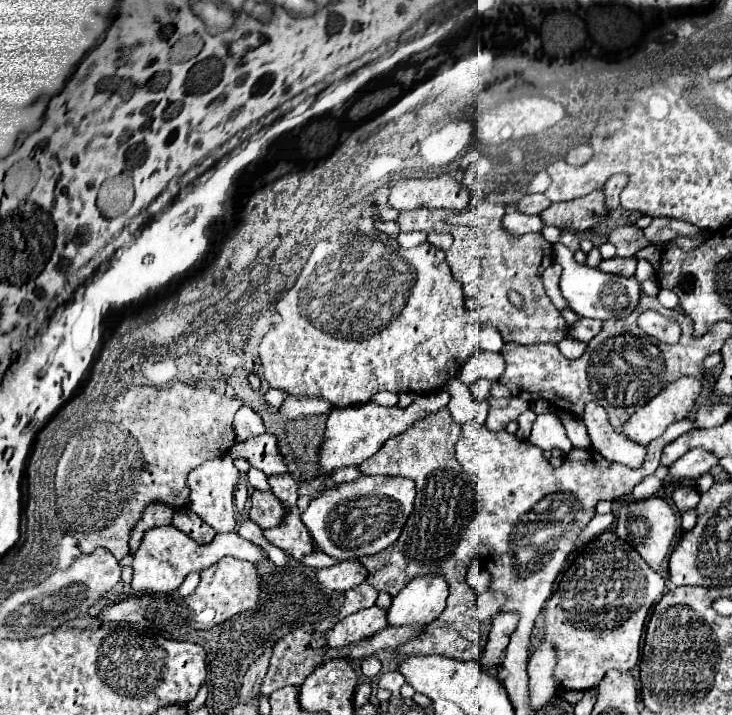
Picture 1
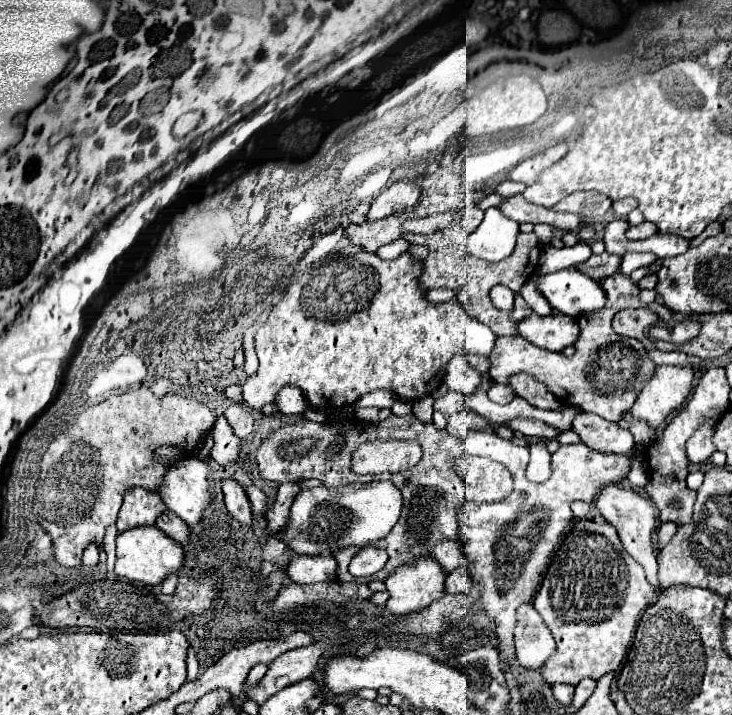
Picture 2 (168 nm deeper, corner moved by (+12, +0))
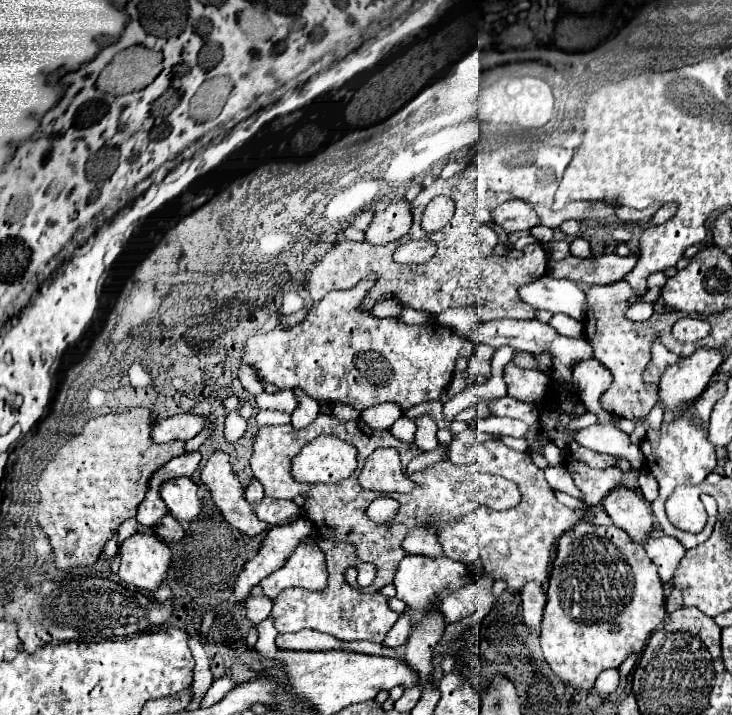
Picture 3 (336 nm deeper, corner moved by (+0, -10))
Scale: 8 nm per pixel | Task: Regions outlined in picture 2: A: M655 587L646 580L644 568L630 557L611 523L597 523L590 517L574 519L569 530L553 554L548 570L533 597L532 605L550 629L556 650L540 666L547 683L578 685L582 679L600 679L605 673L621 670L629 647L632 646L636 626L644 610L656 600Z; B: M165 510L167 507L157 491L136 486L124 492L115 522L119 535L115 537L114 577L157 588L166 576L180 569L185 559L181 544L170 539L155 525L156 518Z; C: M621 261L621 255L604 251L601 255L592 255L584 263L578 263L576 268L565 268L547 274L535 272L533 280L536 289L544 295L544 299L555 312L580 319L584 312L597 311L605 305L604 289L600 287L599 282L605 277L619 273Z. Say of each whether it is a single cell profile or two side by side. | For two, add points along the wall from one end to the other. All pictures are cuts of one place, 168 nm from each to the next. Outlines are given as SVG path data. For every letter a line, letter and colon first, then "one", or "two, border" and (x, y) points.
A: one
B: two, border (154, 524), (127, 528), (119, 534)
C: two, border (575, 268), (587, 274), (598, 282)

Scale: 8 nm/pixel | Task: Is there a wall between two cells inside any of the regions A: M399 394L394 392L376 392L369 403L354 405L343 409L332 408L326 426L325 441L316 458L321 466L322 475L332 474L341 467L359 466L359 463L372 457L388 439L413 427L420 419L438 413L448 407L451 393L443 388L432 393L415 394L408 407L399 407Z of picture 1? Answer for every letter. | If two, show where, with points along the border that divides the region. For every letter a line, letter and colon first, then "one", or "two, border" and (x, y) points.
A: two, border (371, 401), (383, 406), (397, 404)

